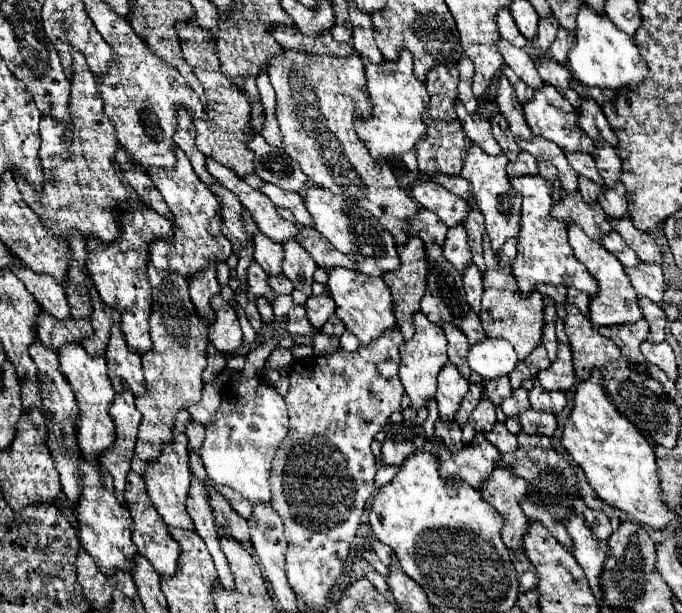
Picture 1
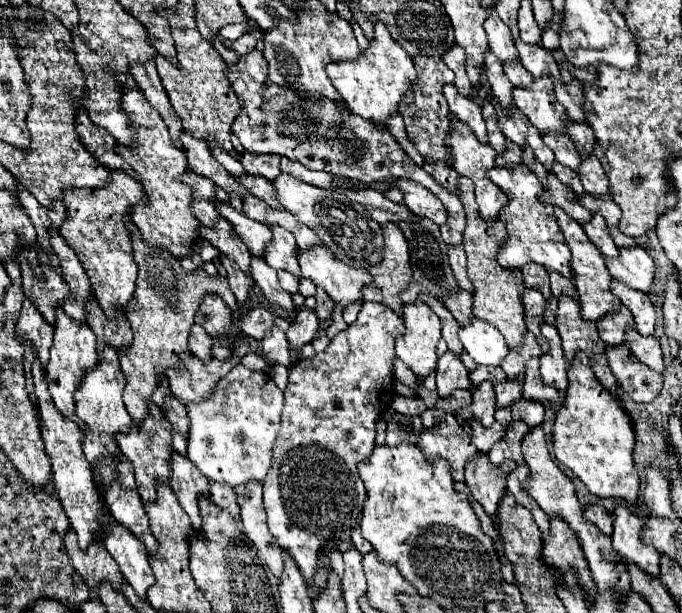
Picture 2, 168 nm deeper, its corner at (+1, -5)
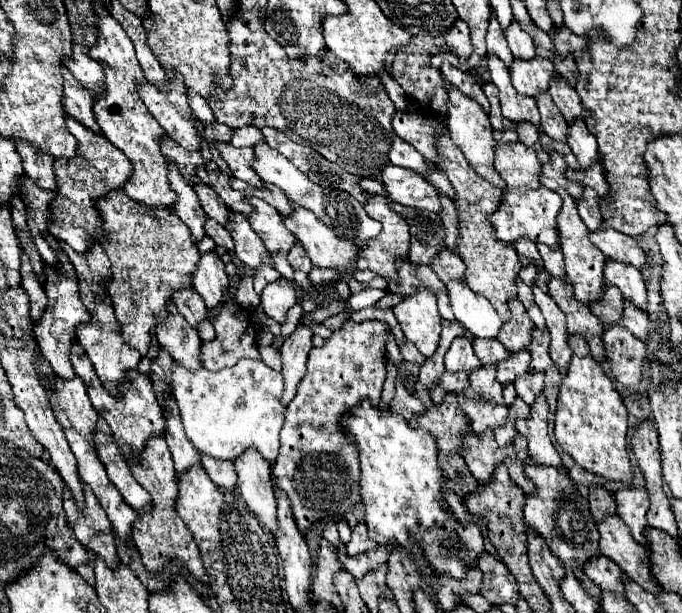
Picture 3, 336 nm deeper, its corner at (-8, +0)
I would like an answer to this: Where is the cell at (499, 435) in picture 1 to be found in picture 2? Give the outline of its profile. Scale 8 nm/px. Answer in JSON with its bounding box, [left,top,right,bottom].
[471,422,505,454]

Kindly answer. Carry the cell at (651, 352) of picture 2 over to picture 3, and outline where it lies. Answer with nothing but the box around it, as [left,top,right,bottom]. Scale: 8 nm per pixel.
[622,299,648,339]

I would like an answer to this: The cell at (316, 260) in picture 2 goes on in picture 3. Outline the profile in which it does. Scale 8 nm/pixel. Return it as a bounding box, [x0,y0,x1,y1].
[284,203,358,271]

